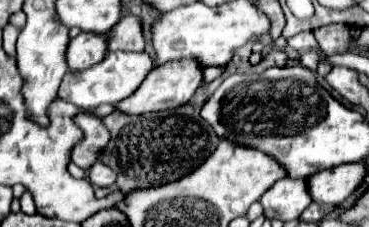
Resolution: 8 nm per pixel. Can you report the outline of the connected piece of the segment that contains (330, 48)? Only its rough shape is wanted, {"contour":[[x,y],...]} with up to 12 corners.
{"contour":[[347,24],[313,30],[325,54],[347,54],[353,36]]}

